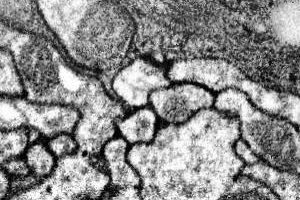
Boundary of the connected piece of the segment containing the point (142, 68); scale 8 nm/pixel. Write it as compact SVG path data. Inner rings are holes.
M138 57L126 67L122 67L112 81L114 95L128 109L138 109L148 105L148 95L168 85L170 81L166 79L164 67L144 57Z

